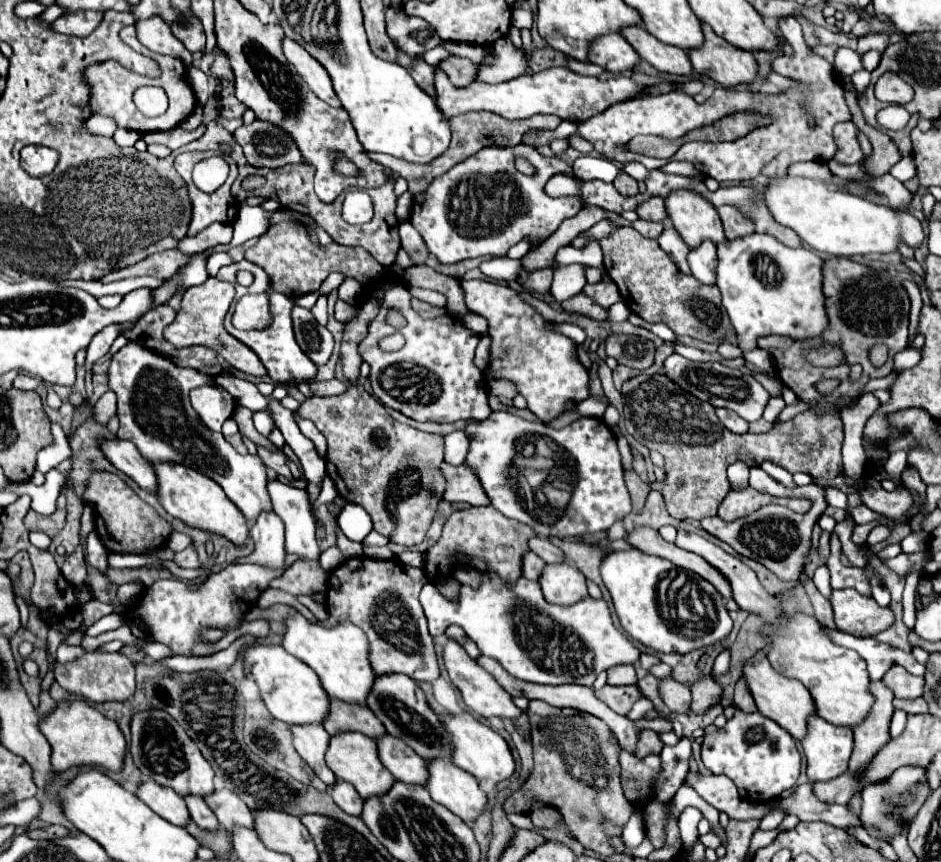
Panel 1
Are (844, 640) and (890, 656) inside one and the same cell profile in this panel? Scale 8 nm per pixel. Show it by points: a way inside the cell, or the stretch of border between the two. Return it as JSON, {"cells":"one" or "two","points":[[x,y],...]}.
{"cells":"one","points":[[867,649]]}

